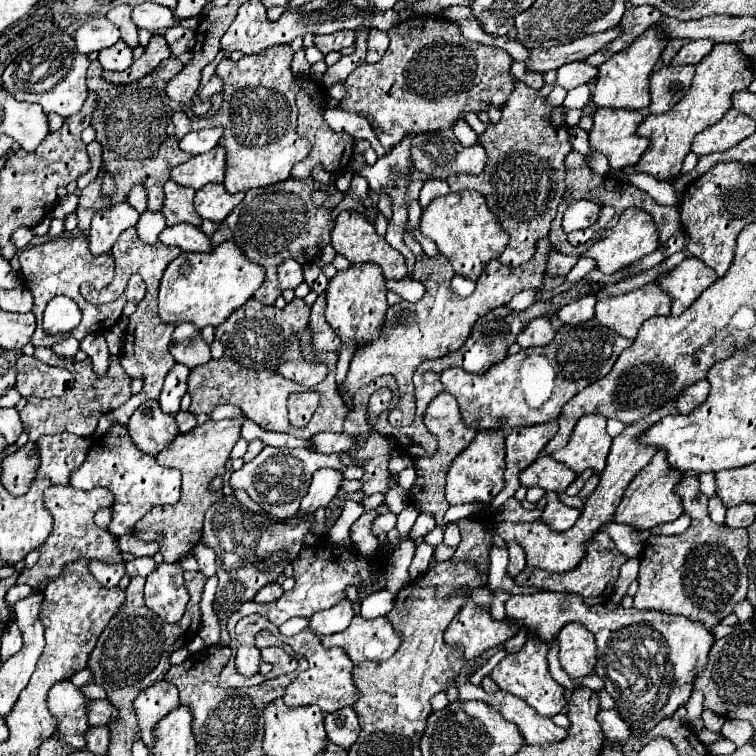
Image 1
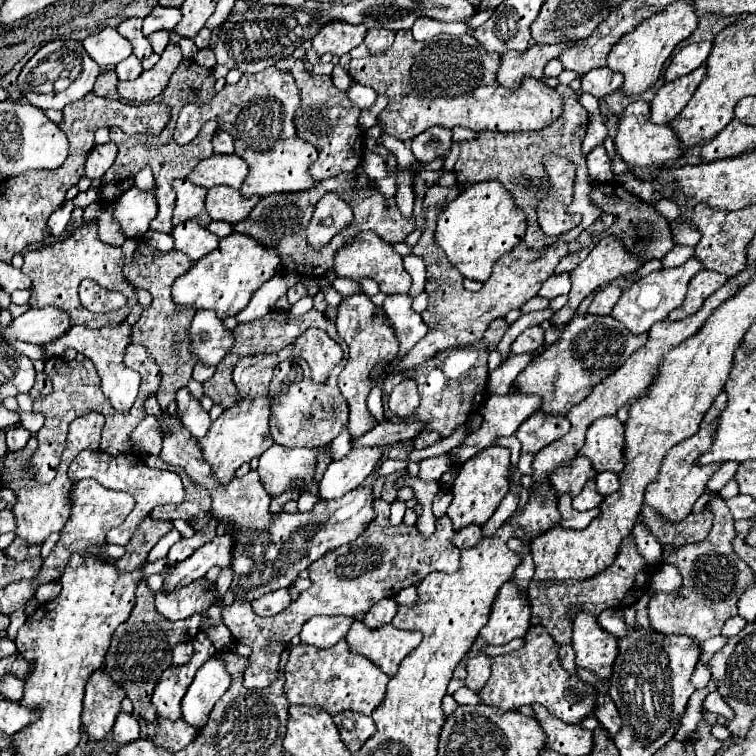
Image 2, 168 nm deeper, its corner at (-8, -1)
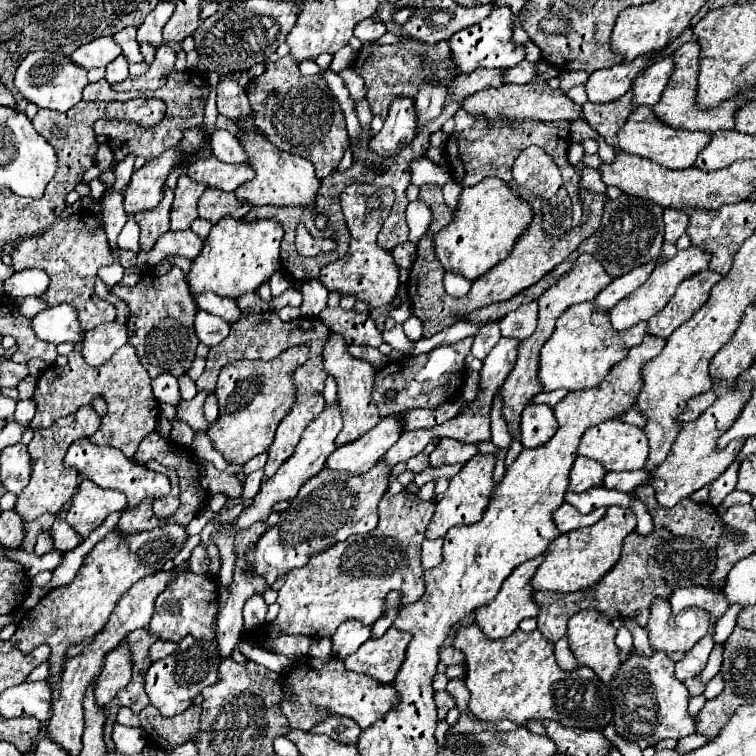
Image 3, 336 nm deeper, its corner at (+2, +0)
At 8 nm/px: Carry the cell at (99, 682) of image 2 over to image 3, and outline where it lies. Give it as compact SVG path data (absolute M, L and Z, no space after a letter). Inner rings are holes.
M125 643L105 655L103 669L95 683L95 701L99 707L109 705L117 691L123 689L131 679L131 655Z

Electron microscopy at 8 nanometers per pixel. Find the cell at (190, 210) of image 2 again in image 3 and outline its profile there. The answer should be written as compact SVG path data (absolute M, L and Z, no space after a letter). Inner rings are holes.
M181 175L175 187L175 201L171 207L171 229L189 229L197 219L197 199L207 189L203 183L191 181L187 175Z

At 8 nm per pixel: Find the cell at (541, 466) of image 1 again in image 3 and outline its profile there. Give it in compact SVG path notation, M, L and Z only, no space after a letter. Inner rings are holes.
M577 457L571 467L571 473L569 473L569 491L581 493L589 487L599 487L605 473L607 471L597 461Z

